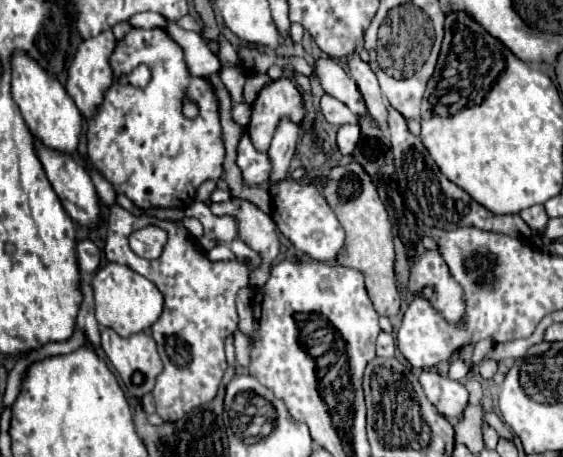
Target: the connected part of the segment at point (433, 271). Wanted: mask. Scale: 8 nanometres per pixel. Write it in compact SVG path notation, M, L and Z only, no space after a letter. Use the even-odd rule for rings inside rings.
M427 250L421 260L411 266L409 290L421 292L421 288L431 286L435 290L433 306L445 316L449 322L459 322L465 314L461 300L461 286L451 278L447 264L435 250Z

